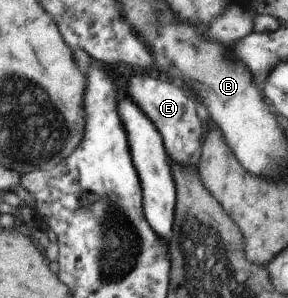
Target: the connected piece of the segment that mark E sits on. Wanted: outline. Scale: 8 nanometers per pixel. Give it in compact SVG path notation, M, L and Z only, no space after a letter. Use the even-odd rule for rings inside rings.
M131 75L125 83L125 93L129 93L129 98L145 113L160 137L163 137L164 149L169 149L169 157L173 157L173 162L187 163L191 157L199 155L203 129L195 115L195 103L179 87L171 85L169 81L159 81L157 77Z

